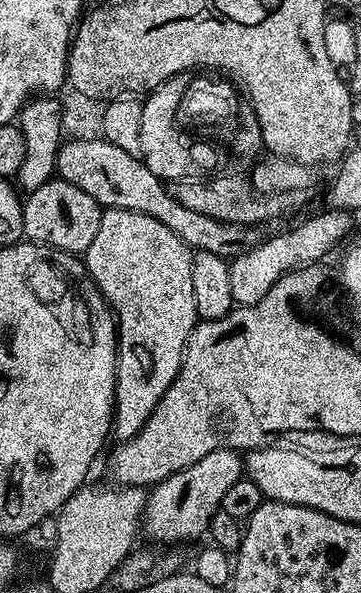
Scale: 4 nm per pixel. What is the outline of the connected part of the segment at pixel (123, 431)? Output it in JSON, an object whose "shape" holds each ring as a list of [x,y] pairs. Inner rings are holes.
{"shape":[[[108,207],[103,211],[101,225],[93,236],[93,245],[85,252],[87,273],[95,282],[95,288],[111,308],[117,324],[117,350],[115,364],[115,422],[113,435],[116,440],[131,439],[149,421],[153,409],[165,397],[169,385],[177,377],[183,364],[183,354],[199,314],[197,301],[193,301],[193,252],[173,229],[157,221],[157,217],[145,217],[145,213],[133,213],[129,209]]]}

